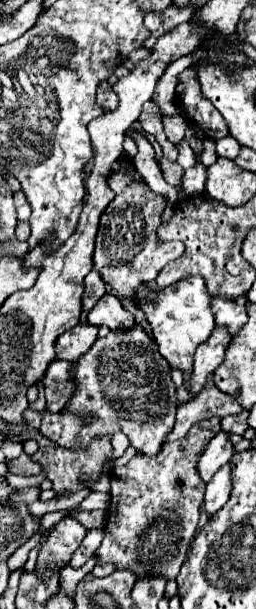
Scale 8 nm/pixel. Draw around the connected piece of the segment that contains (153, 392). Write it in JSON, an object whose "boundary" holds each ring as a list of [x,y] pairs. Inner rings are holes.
{"boundary":[[[142,329],[110,331],[82,355],[70,371],[76,385],[70,401],[58,413],[44,409],[40,431],[50,431],[50,439],[66,449],[86,449],[94,437],[124,433],[132,447],[154,457],[158,455],[166,435],[174,427],[176,415],[176,387],[170,377],[170,365],[160,355],[156,341]],[[118,393],[120,403],[104,411],[104,395]],[[86,419],[94,421],[86,421]]]}

